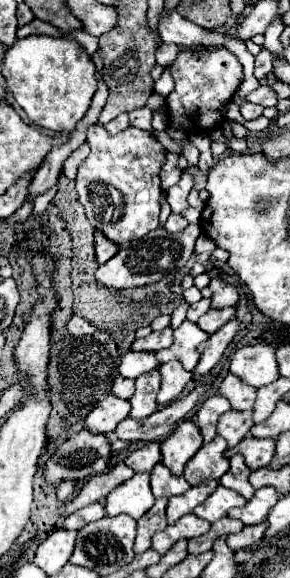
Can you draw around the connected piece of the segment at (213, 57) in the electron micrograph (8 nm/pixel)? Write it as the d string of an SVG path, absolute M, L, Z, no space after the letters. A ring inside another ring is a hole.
M222 46L180 50L178 58L170 66L170 74L176 82L174 92L166 98L168 120L174 126L184 126L188 134L192 132L210 132L220 126L222 112L230 102L232 94L242 84L242 64L234 54Z

